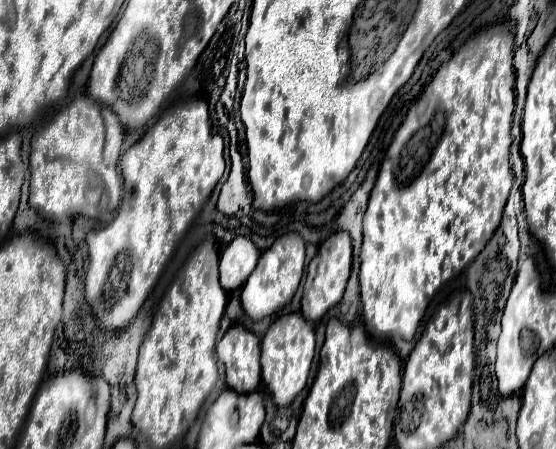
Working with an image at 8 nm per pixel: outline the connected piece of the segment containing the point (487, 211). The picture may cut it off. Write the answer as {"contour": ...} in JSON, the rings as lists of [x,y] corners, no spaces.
{"contour":[[[494,25],[488,29],[482,29],[480,33],[476,33],[472,39],[468,39],[454,55],[448,63],[444,63],[438,73],[434,75],[434,79],[430,81],[430,85],[426,87],[426,109],[424,113],[416,119],[416,121],[402,121],[400,129],[396,131],[392,145],[380,165],[380,173],[376,179],[376,185],[372,189],[370,201],[368,201],[368,209],[364,213],[364,243],[360,249],[360,259],[362,259],[362,267],[360,267],[360,303],[362,303],[362,317],[366,323],[366,329],[370,335],[378,335],[378,337],[402,337],[402,339],[414,339],[416,329],[426,313],[428,307],[428,299],[430,295],[434,295],[442,283],[446,283],[450,277],[454,277],[456,273],[460,273],[468,263],[472,263],[472,259],[486,247],[486,243],[490,241],[490,237],[494,235],[496,227],[500,225],[502,219],[502,211],[512,187],[512,165],[510,165],[510,145],[512,145],[512,135],[510,135],[510,127],[512,127],[512,113],[514,113],[514,33],[510,25]]]}

